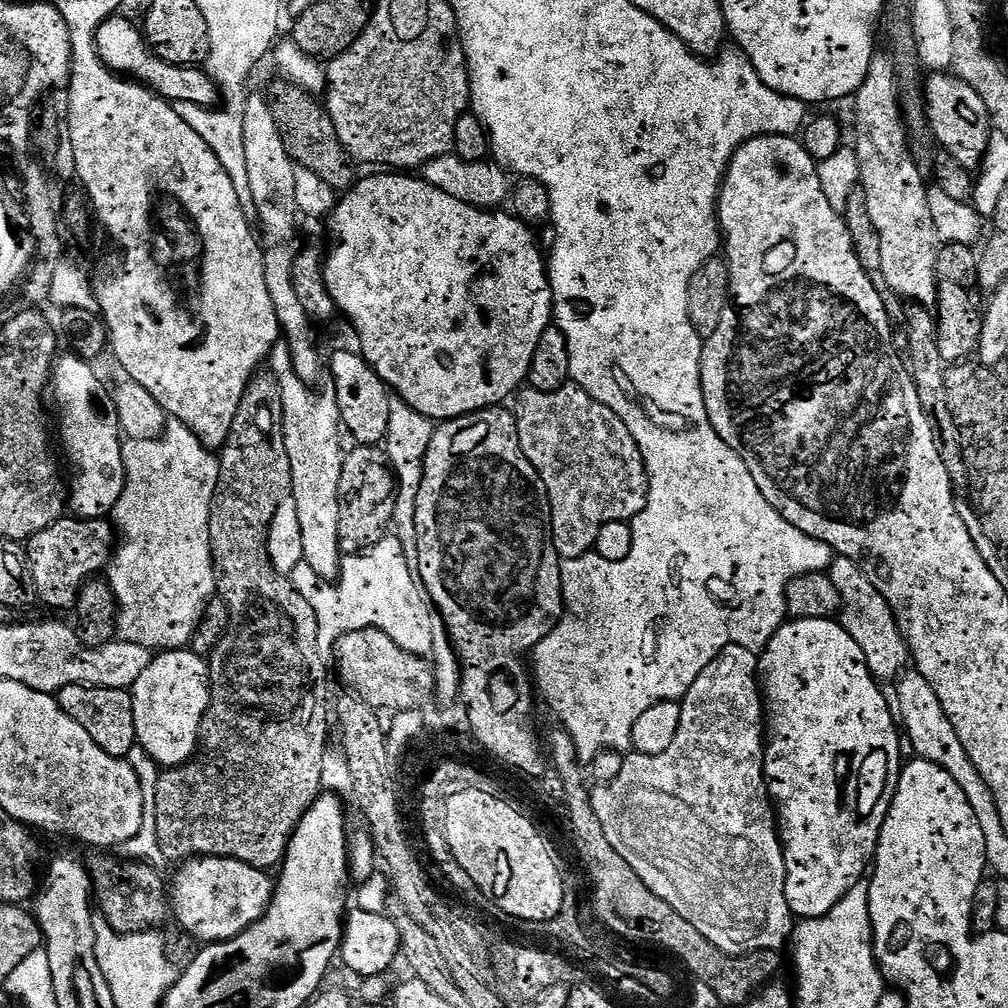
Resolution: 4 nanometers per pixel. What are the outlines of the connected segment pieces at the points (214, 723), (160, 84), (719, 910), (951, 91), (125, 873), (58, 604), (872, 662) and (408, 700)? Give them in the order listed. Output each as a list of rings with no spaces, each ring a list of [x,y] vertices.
[[[271,370],[253,372],[246,386],[246,394],[238,406],[238,414],[234,418],[234,426],[230,430],[228,440],[224,443],[218,456],[220,473],[218,486],[214,490],[214,498],[210,506],[210,538],[212,539],[212,565],[216,571],[216,590],[219,599],[226,602],[230,610],[230,622],[222,642],[212,651],[208,660],[208,683],[212,685],[210,702],[200,727],[200,742],[196,755],[176,768],[161,771],[158,786],[154,790],[154,815],[156,815],[156,837],[163,859],[183,862],[195,860],[198,856],[225,856],[238,862],[246,862],[255,868],[272,870],[283,861],[288,852],[288,843],[292,841],[292,831],[306,814],[310,805],[322,795],[320,788],[324,784],[324,755],[328,752],[328,720],[330,724],[330,700],[328,704],[328,669],[318,652],[318,622],[315,612],[298,594],[291,579],[285,573],[274,570],[268,553],[268,527],[274,522],[274,514],[278,514],[278,506],[285,500],[286,494],[292,491],[292,471],[290,470],[290,454],[286,454],[286,434],[284,433],[284,415],[282,414],[282,390],[280,380]]]
[[[124,14],[106,18],[106,22],[102,22],[102,26],[98,26],[96,49],[102,62],[111,72],[143,84],[151,92],[157,92],[163,100],[169,101],[173,105],[197,104],[203,108],[210,108],[217,103],[216,84],[209,78],[203,67],[171,64],[158,58],[152,47],[148,45],[148,41],[144,39],[143,31],[137,25],[135,28],[124,17]]]
[[[731,644],[722,649],[698,674],[698,682],[690,686],[680,704],[682,722],[678,726],[678,734],[674,734],[674,742],[663,752],[647,756],[633,751],[625,755],[624,765],[618,778],[609,784],[602,784],[591,789],[594,814],[598,814],[598,822],[602,822],[602,834],[606,834],[606,842],[622,854],[624,861],[632,867],[634,874],[646,882],[646,886],[662,902],[666,902],[675,912],[682,914],[698,934],[705,936],[710,943],[718,946],[718,950],[728,952],[732,956],[743,956],[745,952],[761,952],[763,948],[780,950],[791,941],[794,931],[794,917],[786,902],[786,862],[784,861],[784,846],[780,842],[778,817],[768,795],[768,783],[764,777],[764,745],[766,743],[766,713],[758,679],[758,656],[753,649],[746,646]]]
[[[932,74],[927,77],[924,86],[924,101],[928,107],[930,126],[936,135],[937,145],[943,149],[947,156],[954,158],[954,162],[958,162],[964,168],[979,169],[988,149],[990,121],[982,98],[978,98],[978,90],[974,90],[974,86],[966,86],[966,82],[962,82],[960,77],[955,74]]]
[[[96,854],[90,863],[90,875],[95,899],[98,901],[98,908],[102,911],[103,919],[108,921],[109,926],[115,932],[147,932],[159,929],[160,923],[170,916],[170,896],[166,891],[166,880],[160,877],[156,868],[151,868],[151,863],[137,862],[132,858],[119,858],[115,860],[112,854]]]
[[[62,518],[26,541],[36,599],[48,608],[75,609],[80,590],[109,567],[118,533],[107,519]]]
[[[836,556],[832,561],[830,575],[842,597],[839,624],[844,627],[846,634],[850,634],[850,638],[854,638],[854,642],[858,642],[858,646],[862,646],[864,660],[877,681],[895,681],[909,667],[910,653],[886,598],[882,598],[864,569],[850,558]]]
[[[363,628],[348,632],[336,641],[334,668],[340,671],[345,689],[351,690],[365,704],[377,710],[385,708],[388,714],[423,709],[423,704],[433,699],[435,674],[433,665],[423,656],[402,650],[390,634],[377,628]]]

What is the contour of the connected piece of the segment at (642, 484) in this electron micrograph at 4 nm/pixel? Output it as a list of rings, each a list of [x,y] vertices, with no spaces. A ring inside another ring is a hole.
[[[563,384],[557,392],[543,392],[524,386],[519,389],[515,400],[518,442],[522,446],[522,454],[526,454],[546,486],[552,511],[554,546],[561,561],[587,556],[595,549],[598,530],[602,530],[602,526],[619,520],[630,522],[646,506],[648,471],[642,450],[638,450],[638,442],[634,442],[634,434],[626,430],[626,422],[622,422],[622,418],[618,418],[610,406],[590,398],[590,394],[586,394],[586,390],[577,384]]]

